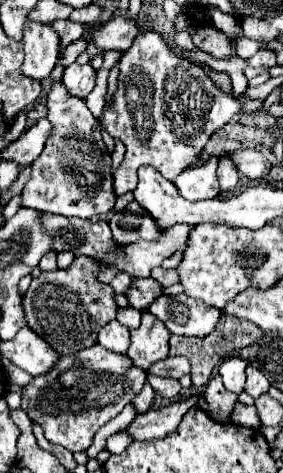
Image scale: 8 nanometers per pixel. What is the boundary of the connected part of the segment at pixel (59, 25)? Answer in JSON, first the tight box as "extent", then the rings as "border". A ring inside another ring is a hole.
{"extent":[52,20,84,58],"border":[[[56,20],[52,22],[52,28],[58,32],[60,36],[60,58],[62,58],[62,52],[68,44],[76,42],[82,34],[84,34],[84,26],[78,24],[78,22],[72,22],[72,20]]]}

